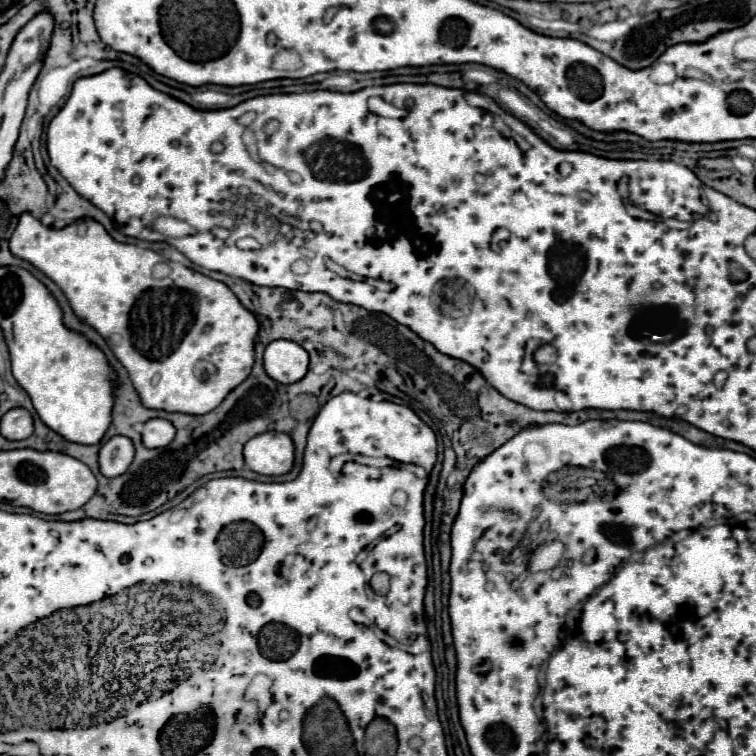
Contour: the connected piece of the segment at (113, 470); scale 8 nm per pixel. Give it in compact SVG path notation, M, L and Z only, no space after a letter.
M127 436L109 438L99 450L101 474L109 476L109 478L121 476L129 468L131 460L133 460L133 454L135 454L133 442Z

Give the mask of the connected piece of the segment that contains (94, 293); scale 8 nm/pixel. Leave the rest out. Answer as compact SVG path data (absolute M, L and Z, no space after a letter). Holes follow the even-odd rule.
M23 214L9 240L9 250L13 256L31 262L51 278L67 296L75 316L107 340L115 358L125 366L145 408L199 416L217 408L217 404L221 404L221 400L225 400L225 396L249 376L255 360L253 346L259 324L223 282L211 280L183 264L169 262L153 250L117 242L91 218L77 220L63 230L55 230L43 226L31 214ZM159 262L167 262L171 274L157 280L153 276L153 268Z

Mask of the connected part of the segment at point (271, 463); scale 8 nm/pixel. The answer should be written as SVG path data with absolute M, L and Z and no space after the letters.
M263 432L245 444L243 456L253 472L281 476L293 466L293 442L283 432Z

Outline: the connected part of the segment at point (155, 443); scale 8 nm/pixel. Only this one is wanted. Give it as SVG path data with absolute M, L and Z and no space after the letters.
M153 418L153 420L145 422L141 436L143 436L145 448L163 448L175 438L175 428L173 428L173 424L169 424L169 420Z

